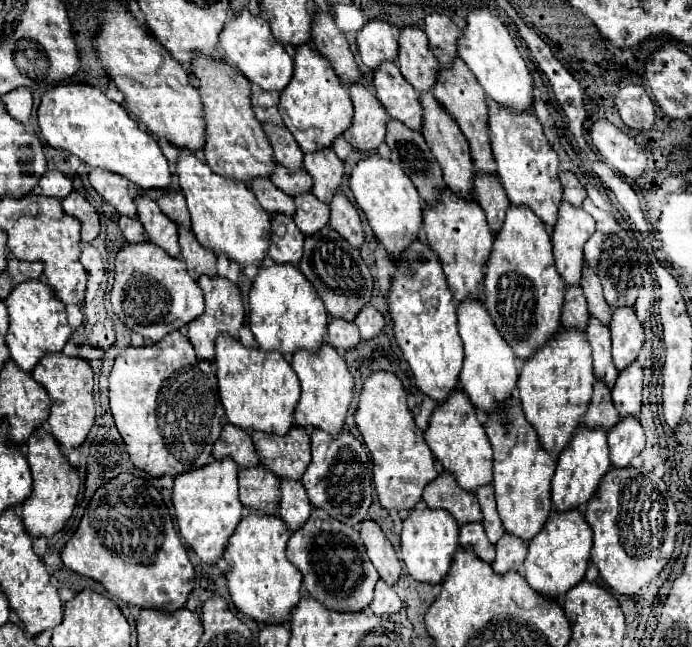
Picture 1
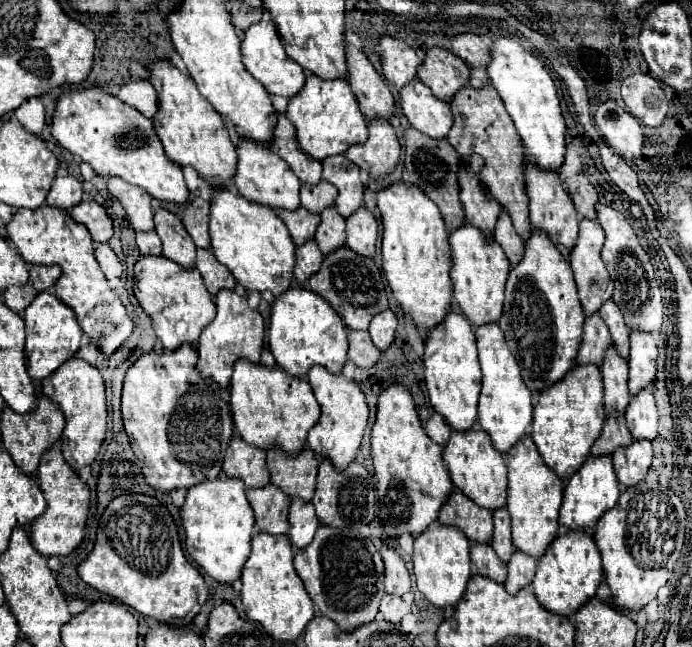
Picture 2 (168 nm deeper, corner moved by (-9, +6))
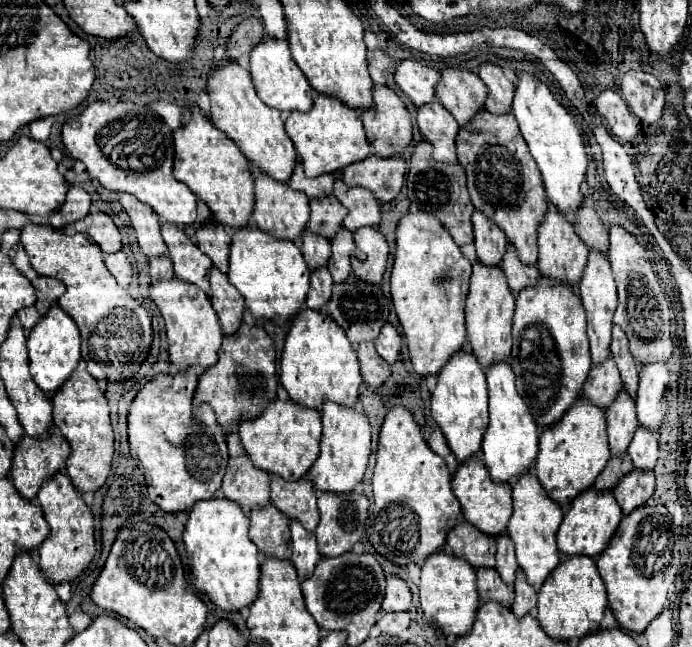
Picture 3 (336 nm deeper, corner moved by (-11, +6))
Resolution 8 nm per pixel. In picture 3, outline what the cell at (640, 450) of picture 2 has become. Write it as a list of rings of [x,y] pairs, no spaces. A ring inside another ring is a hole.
[[[632,469],[622,475],[614,487],[616,501],[622,507],[622,513],[630,513],[634,507],[640,507],[654,493],[654,473],[648,469]]]

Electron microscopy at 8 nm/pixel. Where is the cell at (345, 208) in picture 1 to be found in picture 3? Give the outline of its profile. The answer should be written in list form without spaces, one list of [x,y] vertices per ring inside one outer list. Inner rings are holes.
[[[360,227],[354,233],[354,241],[358,251],[364,255],[364,259],[356,259],[352,263],[352,271],[356,277],[370,281],[370,283],[380,283],[384,269],[386,269],[386,259],[388,259],[388,243],[384,235],[376,227]]]

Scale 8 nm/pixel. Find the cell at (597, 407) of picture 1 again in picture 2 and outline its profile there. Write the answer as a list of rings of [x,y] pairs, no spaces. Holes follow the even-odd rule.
[[[610,415],[604,421],[600,439],[592,447],[592,457],[612,455],[618,447],[628,447],[630,443],[632,443],[632,437],[626,427],[626,419],[622,415]]]

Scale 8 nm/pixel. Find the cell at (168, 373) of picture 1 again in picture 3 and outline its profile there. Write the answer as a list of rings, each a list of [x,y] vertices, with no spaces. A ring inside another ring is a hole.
[[[192,369],[148,379],[136,393],[128,413],[130,455],[144,467],[150,499],[170,513],[186,511],[200,499],[216,497],[228,463],[226,435],[216,421],[216,413],[206,403],[198,407],[192,403],[198,383]]]

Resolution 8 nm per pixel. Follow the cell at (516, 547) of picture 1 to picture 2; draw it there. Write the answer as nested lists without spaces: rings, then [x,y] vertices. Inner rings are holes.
[[[516,551],[510,559],[510,563],[508,563],[506,591],[510,595],[516,595],[524,587],[530,587],[534,573],[536,573],[536,561],[530,555],[526,555],[522,551]]]

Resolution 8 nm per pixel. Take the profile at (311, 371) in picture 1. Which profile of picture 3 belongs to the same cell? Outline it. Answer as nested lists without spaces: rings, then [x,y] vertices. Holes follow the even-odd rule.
[[[322,403],[322,439],[316,463],[310,467],[306,477],[322,491],[344,493],[356,487],[366,471],[370,457],[370,421],[368,415],[358,407],[346,407],[340,403]]]

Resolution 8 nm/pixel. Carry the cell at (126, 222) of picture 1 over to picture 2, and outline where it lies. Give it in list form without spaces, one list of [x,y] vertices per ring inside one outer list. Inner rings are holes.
[[[156,231],[136,233],[136,245],[142,255],[162,255],[162,243],[160,243]]]

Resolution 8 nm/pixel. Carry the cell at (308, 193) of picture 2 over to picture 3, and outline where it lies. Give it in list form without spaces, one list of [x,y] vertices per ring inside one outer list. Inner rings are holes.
[[[334,195],[310,199],[308,229],[324,235],[326,239],[332,239],[332,235],[336,235],[338,227],[342,225],[342,219],[346,213],[348,213],[346,207]]]

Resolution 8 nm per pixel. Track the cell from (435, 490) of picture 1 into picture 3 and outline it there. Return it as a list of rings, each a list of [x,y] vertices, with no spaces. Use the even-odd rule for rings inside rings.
[[[458,519],[454,529],[448,531],[444,551],[466,559],[472,567],[494,567],[496,539],[492,539],[492,535],[482,533],[466,519]]]

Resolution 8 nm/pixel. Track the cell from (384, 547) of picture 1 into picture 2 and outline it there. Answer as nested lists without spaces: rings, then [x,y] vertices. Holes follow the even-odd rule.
[[[382,545],[380,555],[382,555],[382,561],[386,565],[386,571],[384,571],[384,577],[386,577],[386,593],[402,597],[404,593],[410,591],[410,585],[412,585],[410,573],[408,573],[402,557],[394,549],[390,549],[388,545]]]

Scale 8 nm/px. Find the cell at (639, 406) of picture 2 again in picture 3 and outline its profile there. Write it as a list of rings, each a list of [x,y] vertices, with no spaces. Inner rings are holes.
[[[640,425],[630,441],[628,453],[632,457],[634,467],[654,469],[658,459],[658,433]]]

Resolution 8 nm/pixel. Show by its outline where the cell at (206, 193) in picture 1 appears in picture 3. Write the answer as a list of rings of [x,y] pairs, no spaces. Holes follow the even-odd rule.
[[[256,225],[236,227],[230,243],[228,263],[228,281],[238,287],[238,291],[246,299],[246,307],[252,311],[256,321],[274,319],[274,315],[290,321],[294,313],[304,307],[310,269],[304,263],[304,257],[294,241],[276,239]]]

